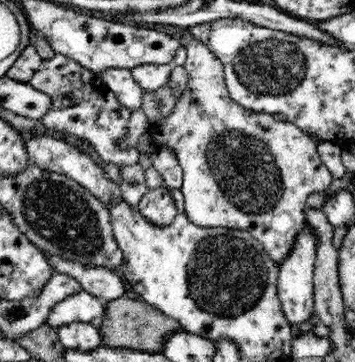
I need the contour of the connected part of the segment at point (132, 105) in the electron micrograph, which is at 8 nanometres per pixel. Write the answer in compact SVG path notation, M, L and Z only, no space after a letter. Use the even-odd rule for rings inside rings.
M110 67L102 71L99 78L116 94L118 102L131 113L142 109L142 88L136 83L130 70Z

